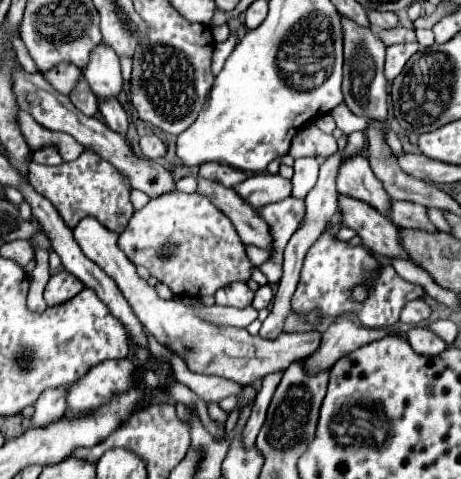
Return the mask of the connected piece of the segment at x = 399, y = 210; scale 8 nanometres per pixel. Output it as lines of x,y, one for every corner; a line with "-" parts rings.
391,201
391,217
389,217
397,227
403,229
419,229
427,233
439,231
427,217
427,207
415,205
409,201

